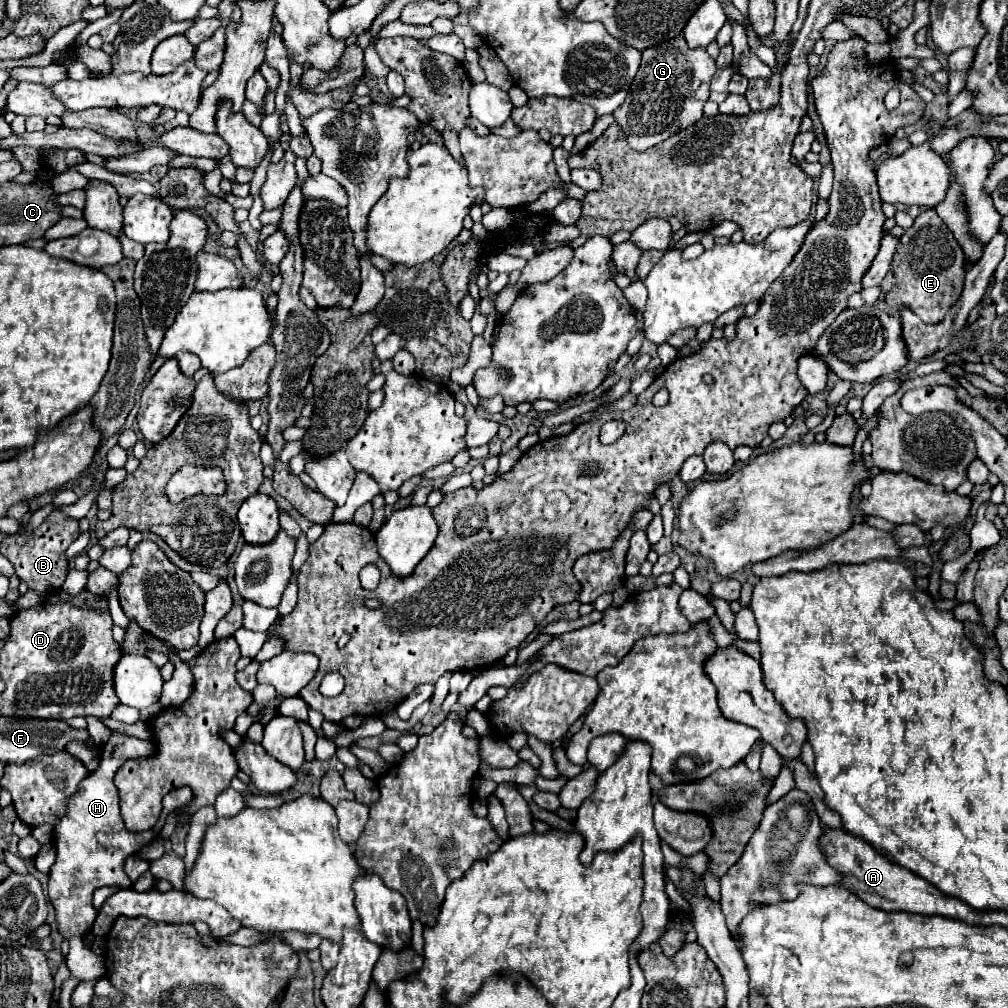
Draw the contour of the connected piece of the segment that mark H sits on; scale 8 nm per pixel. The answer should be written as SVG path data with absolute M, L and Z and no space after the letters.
M114 730L108 738L108 744L100 748L98 768L80 782L80 788L76 790L76 794L68 798L66 814L60 816L60 820L54 824L56 862L52 864L48 874L48 898L56 910L56 928L64 940L70 940L72 936L84 938L90 932L98 914L92 906L92 892L102 886L130 888L132 880L122 870L124 860L136 854L144 844L150 844L152 840L158 838L164 826L164 818L174 808L180 808L192 802L194 794L188 786L174 788L164 796L164 808L154 828L150 828L148 832L140 832L138 836L126 830L120 818L118 792L116 792L116 786L112 784L114 772L126 760L146 758L154 752L156 752L156 745L150 740L140 740L136 736Z

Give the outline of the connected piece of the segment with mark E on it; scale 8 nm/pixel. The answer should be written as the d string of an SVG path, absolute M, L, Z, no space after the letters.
M934 208L920 212L910 228L898 238L898 250L892 258L892 276L894 286L892 294L884 296L886 306L890 308L910 308L916 316L920 316L926 324L938 324L950 306L958 300L964 286L964 252L950 228L940 220Z

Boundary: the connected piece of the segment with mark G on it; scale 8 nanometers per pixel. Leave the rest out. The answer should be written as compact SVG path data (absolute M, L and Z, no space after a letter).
M682 36L642 52L642 64L628 92L628 100L614 112L614 122L620 124L630 148L642 152L700 120L714 72L714 58L704 48L688 48Z

